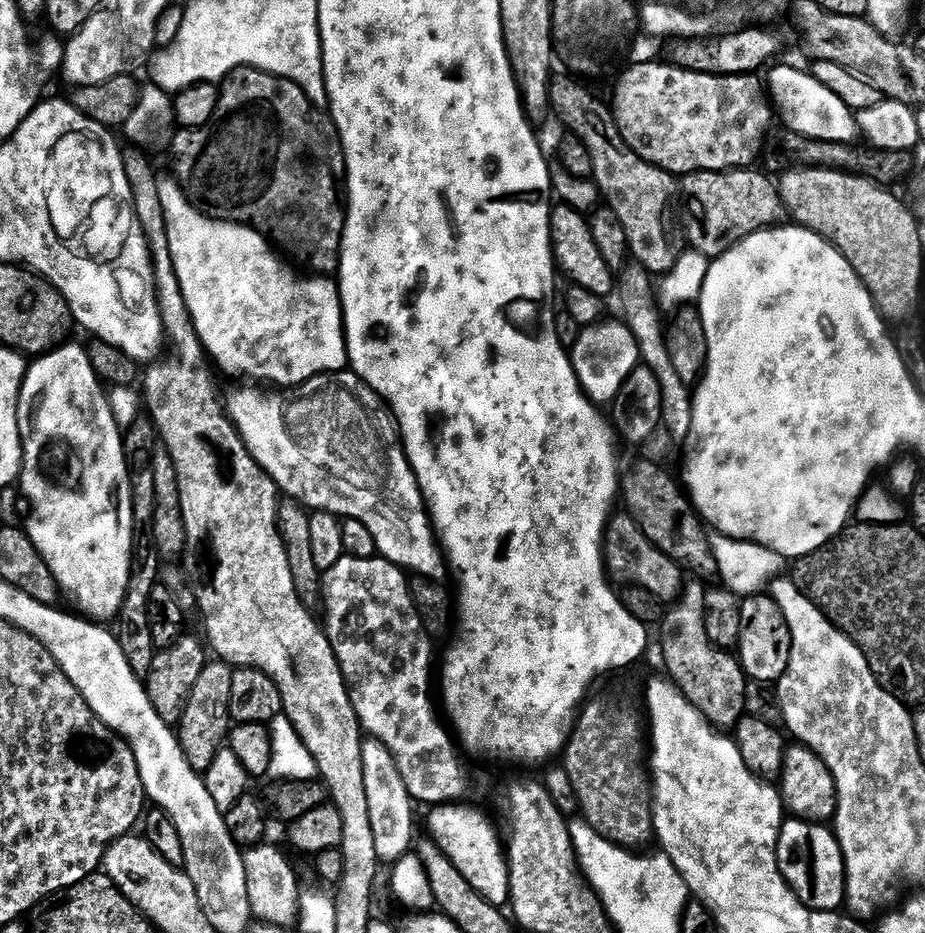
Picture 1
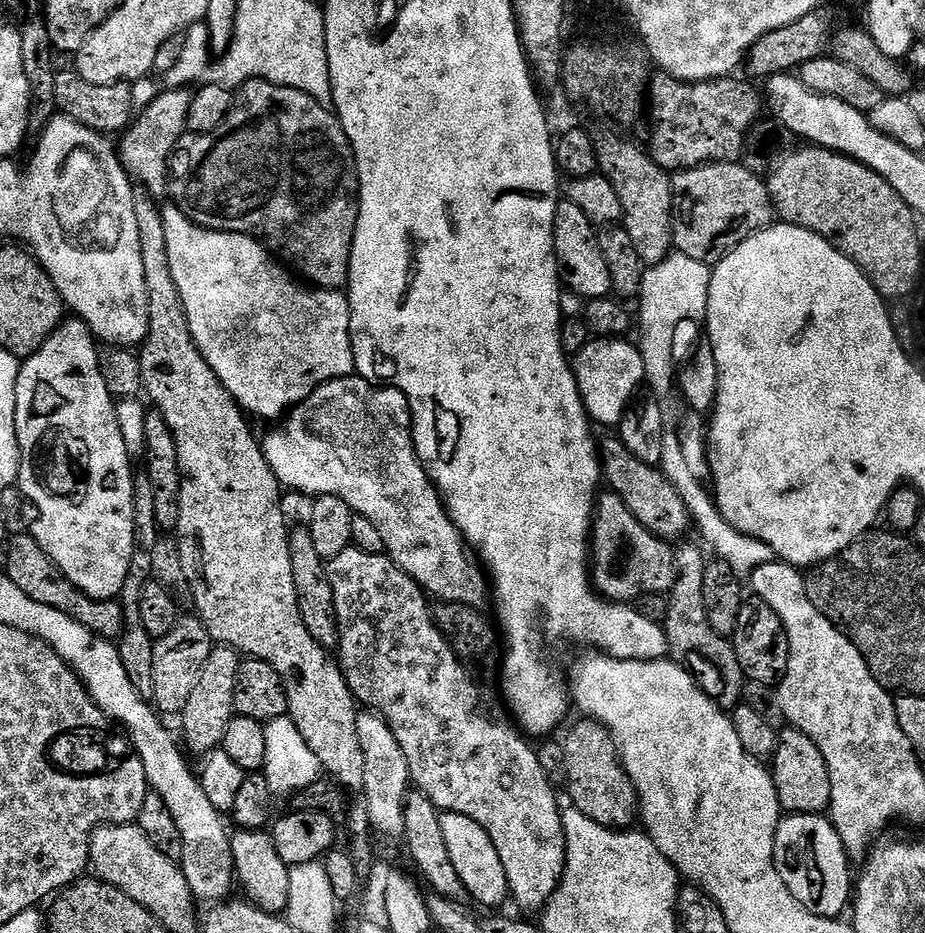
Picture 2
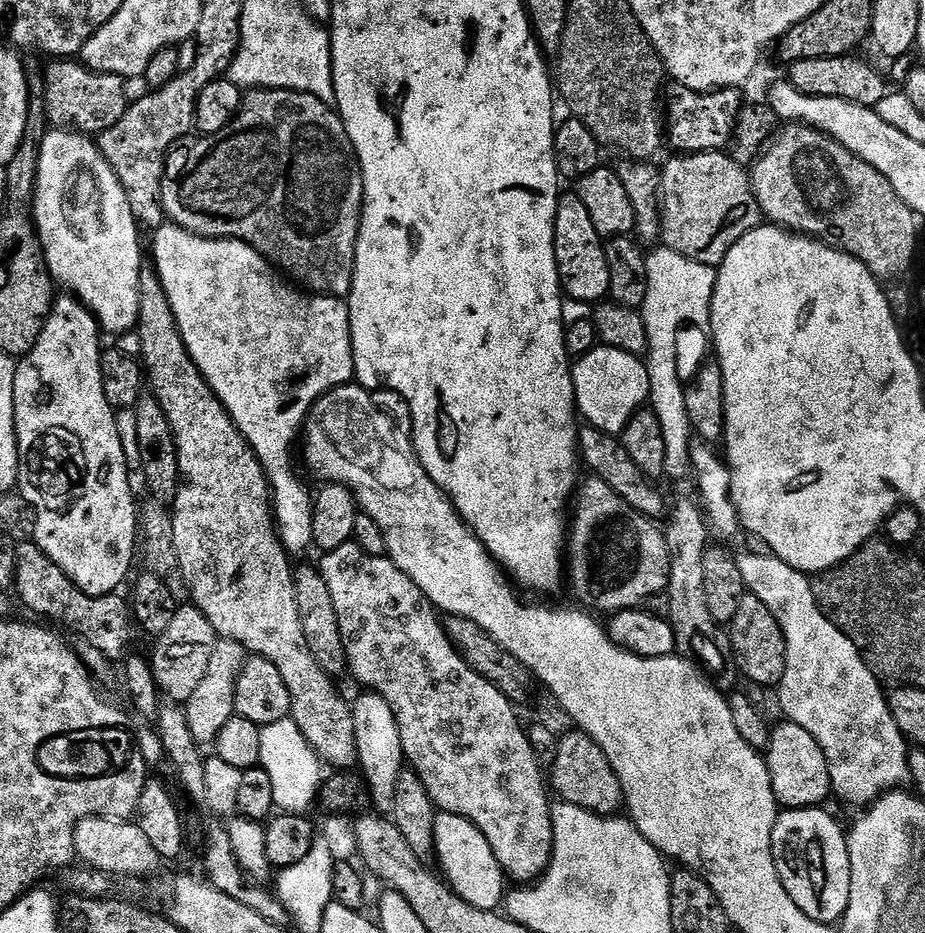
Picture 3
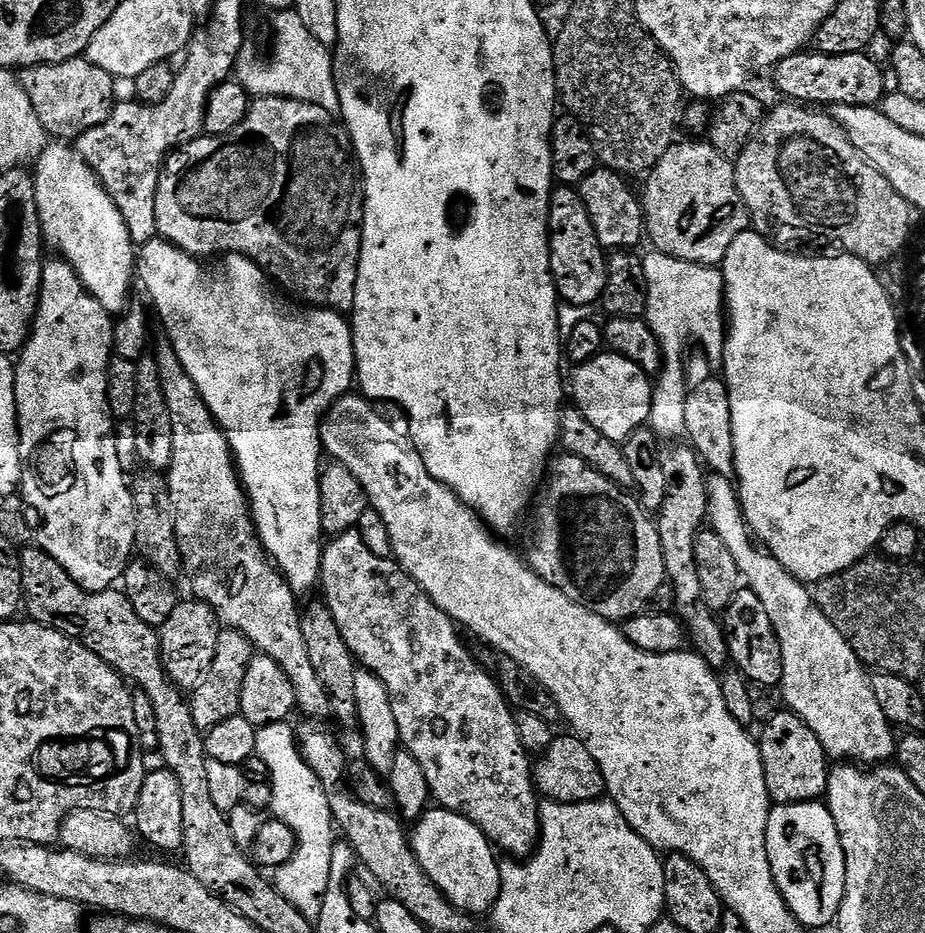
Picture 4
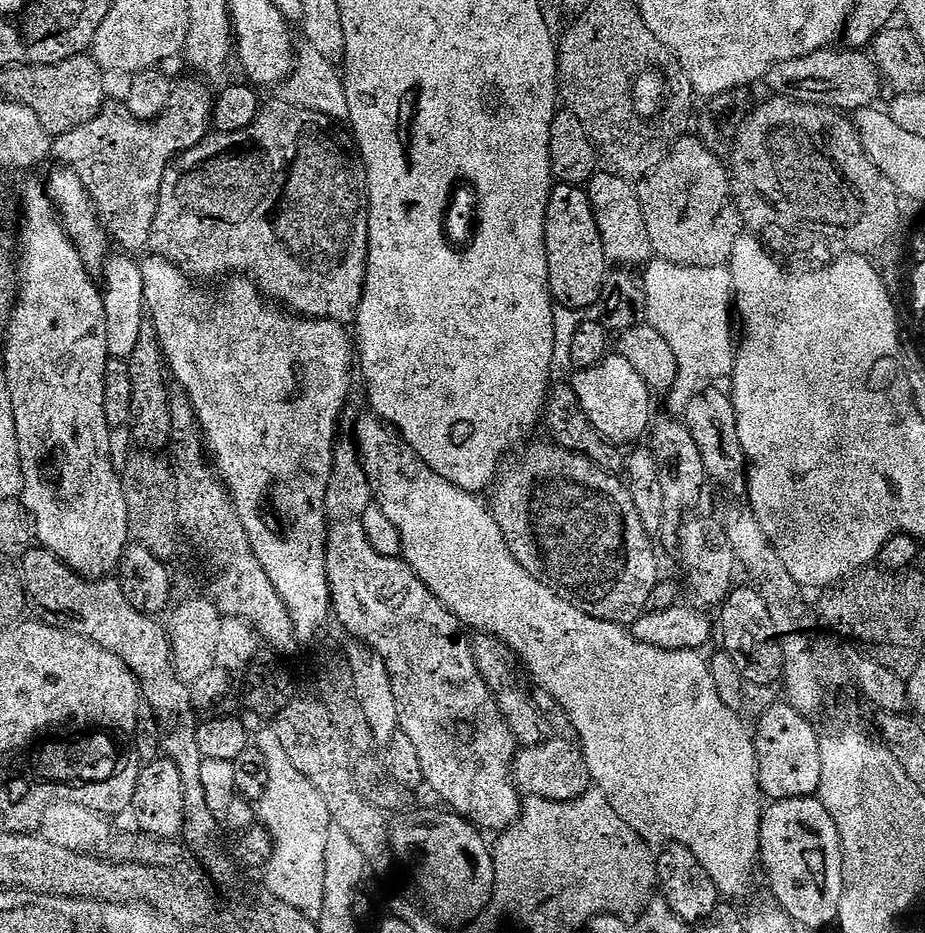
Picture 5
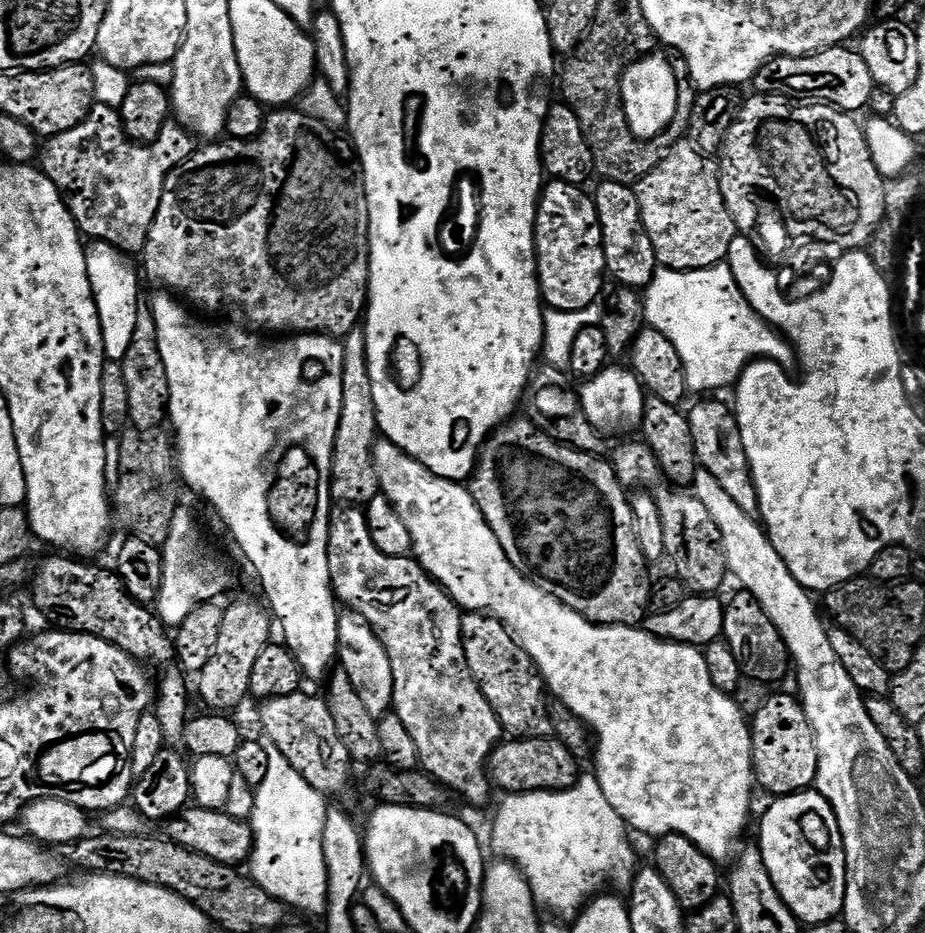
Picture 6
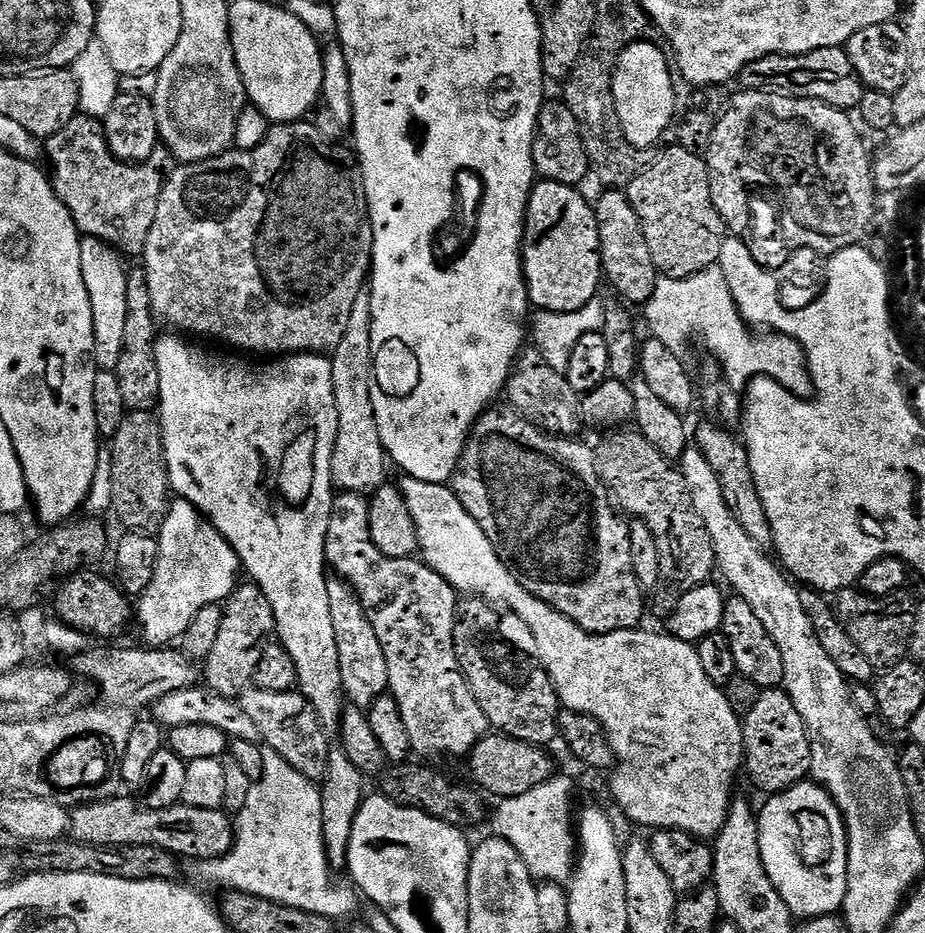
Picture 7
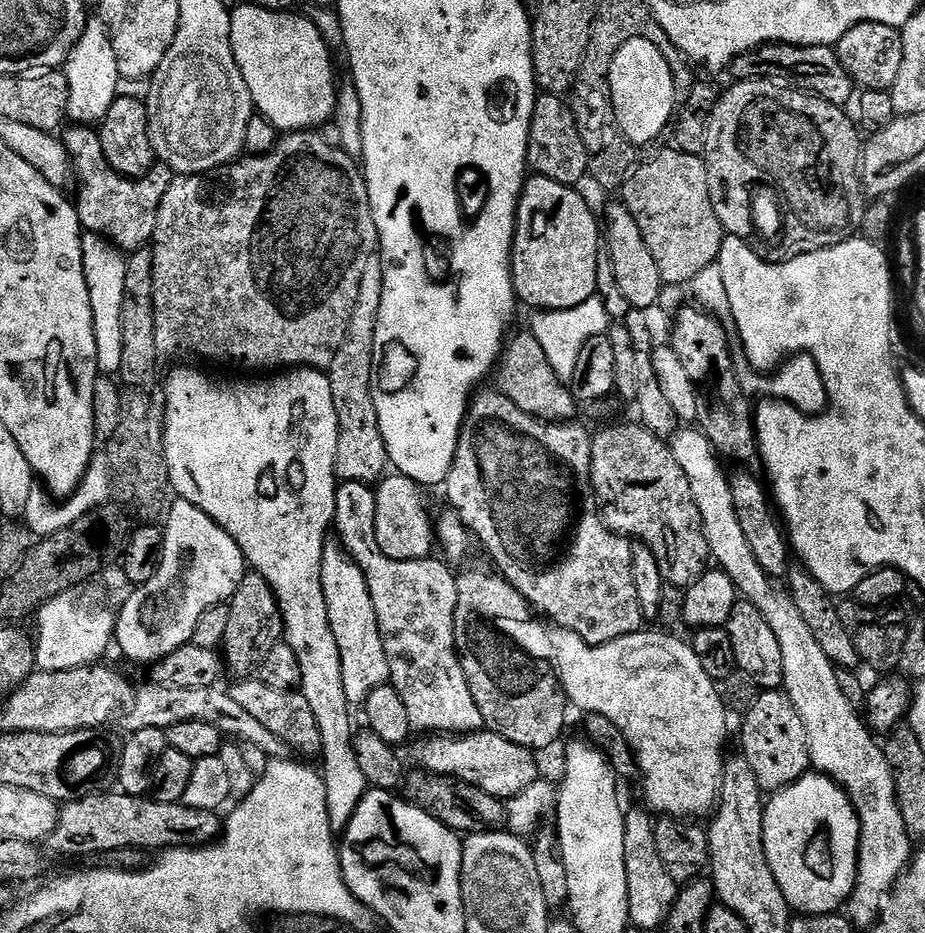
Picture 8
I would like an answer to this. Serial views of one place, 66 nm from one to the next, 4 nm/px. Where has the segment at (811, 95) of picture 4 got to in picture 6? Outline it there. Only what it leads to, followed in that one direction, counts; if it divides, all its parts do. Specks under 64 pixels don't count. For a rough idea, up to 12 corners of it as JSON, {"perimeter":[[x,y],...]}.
{"perimeter":[[859,51],[776,56],[760,94],[860,114],[877,91]]}

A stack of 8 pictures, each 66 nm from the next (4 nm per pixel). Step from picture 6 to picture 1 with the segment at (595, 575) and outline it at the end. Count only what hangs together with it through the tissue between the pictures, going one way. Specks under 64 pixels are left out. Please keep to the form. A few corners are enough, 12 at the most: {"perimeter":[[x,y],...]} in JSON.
{"perimeter":[[632,516],[604,529],[606,571],[665,602],[686,583],[681,565]]}

